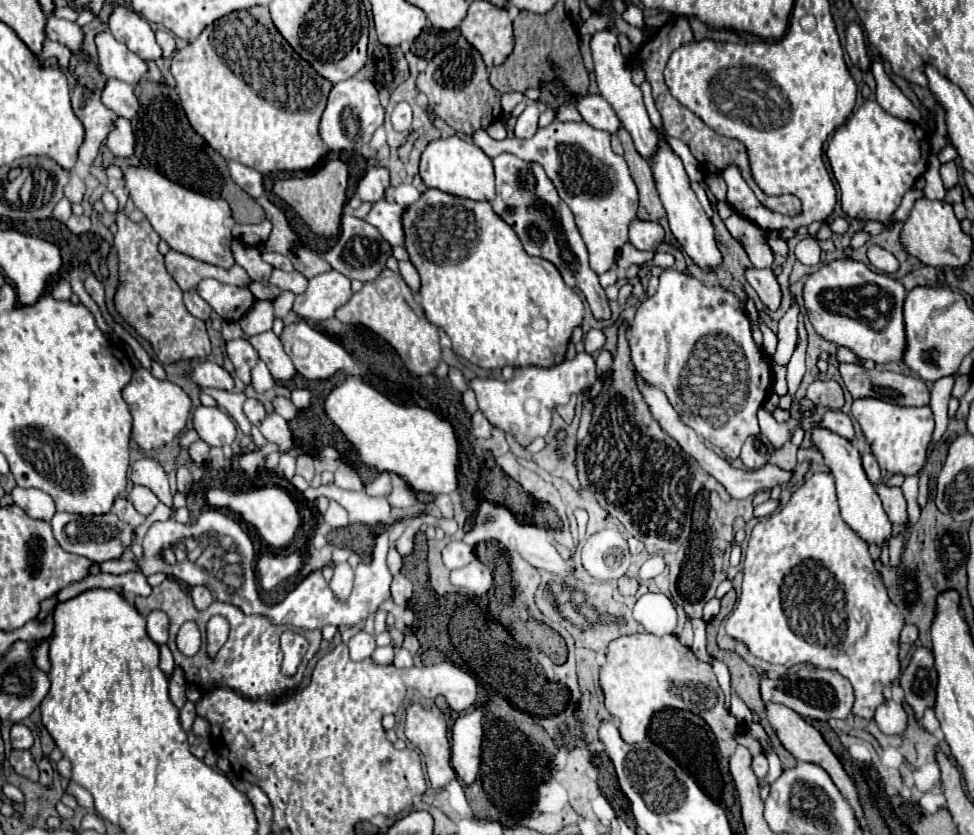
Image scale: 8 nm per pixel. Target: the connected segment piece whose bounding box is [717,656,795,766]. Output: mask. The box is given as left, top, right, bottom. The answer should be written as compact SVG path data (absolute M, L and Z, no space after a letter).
M739 656L739 658L717 658L717 660L721 660L721 662L727 664L729 672L731 672L731 688L735 690L735 694L737 694L753 712L759 714L761 726L765 728L767 736L771 738L771 744L773 744L775 752L779 754L779 758L781 758L783 762L787 762L787 764L791 762L791 766L793 766L793 764L795 764L793 756L783 750L783 746L779 744L777 736L775 736L775 732L771 730L771 726L769 726L769 722L767 722L765 704L763 704L761 694L759 694L759 678L753 678L753 666L749 666L741 656Z

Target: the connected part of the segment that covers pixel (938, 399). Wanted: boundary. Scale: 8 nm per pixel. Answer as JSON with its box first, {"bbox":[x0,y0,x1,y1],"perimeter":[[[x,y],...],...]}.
{"bbox":[929,376,955,442],"perimeter":[[[947,376],[941,378],[933,384],[933,392],[931,392],[931,402],[929,408],[935,414],[935,432],[933,432],[933,442],[937,442],[945,430],[947,430],[947,402],[951,398],[951,388],[953,388],[953,380],[955,376]]]}

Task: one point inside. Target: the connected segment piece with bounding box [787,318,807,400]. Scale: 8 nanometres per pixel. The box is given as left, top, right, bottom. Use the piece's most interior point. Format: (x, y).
(796, 368)

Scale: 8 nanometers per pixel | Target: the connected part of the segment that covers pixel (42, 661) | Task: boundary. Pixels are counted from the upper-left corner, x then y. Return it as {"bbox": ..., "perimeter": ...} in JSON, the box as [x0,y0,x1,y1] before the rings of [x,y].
{"bbox":[35,642,51,672],"perimeter":[[[43,642],[37,650],[35,650],[35,662],[41,670],[49,672],[51,670],[51,662],[49,662],[49,646]]]}

